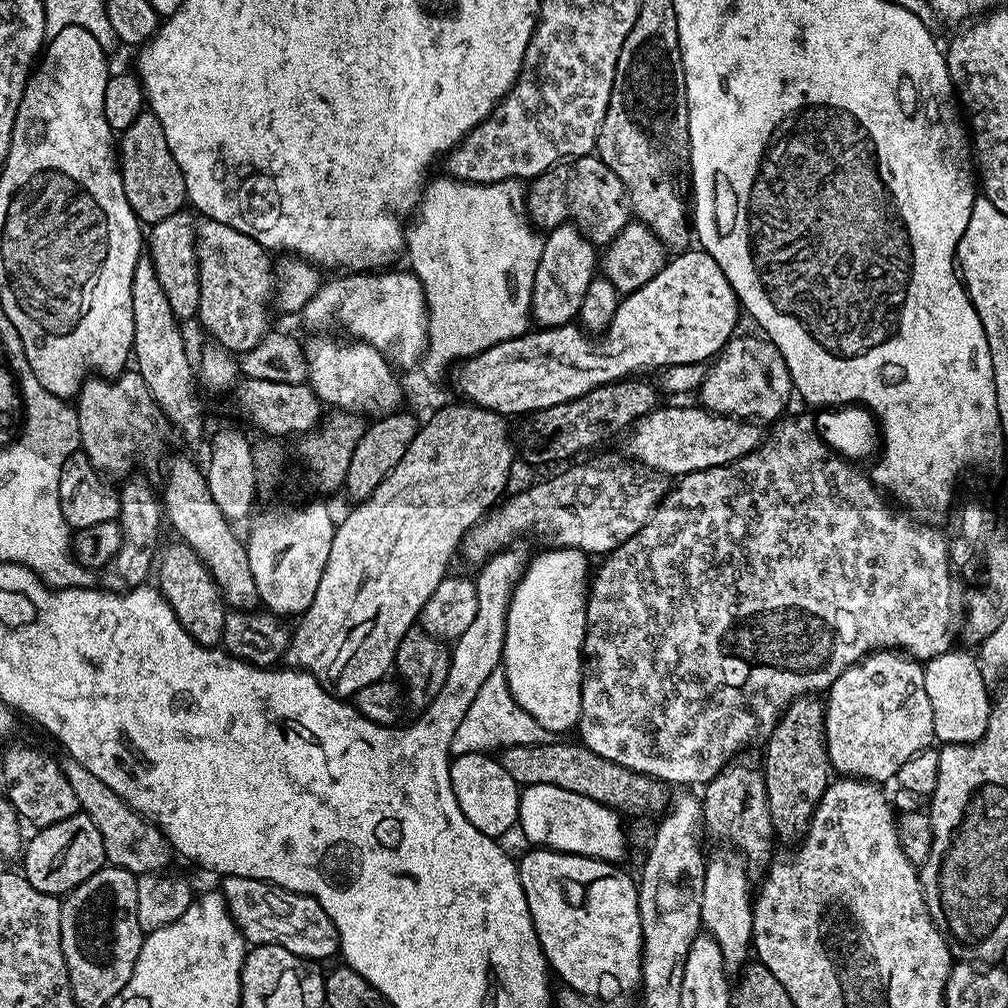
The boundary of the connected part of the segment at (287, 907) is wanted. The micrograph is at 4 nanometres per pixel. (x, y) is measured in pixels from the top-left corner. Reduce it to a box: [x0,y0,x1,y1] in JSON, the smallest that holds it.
[220,876,339,962]

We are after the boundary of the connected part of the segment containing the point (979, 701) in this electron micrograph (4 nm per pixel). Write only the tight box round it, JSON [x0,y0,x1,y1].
[923,650,993,745]

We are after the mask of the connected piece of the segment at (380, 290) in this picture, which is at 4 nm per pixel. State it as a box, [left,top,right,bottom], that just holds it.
[302,270,428,368]

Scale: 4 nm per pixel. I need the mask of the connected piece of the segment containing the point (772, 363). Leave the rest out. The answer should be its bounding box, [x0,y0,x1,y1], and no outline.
[698,335,794,422]

